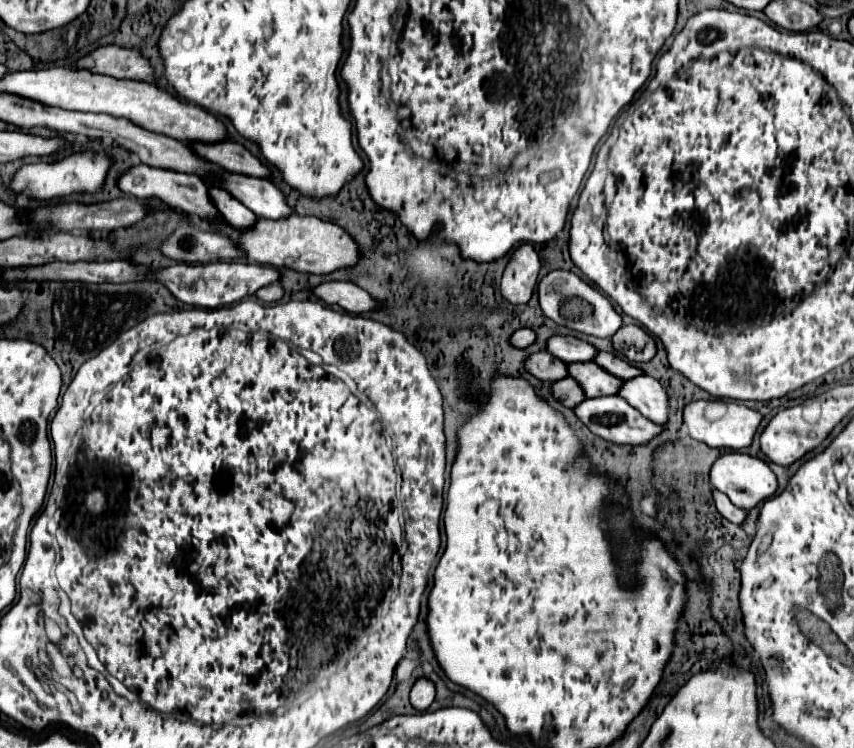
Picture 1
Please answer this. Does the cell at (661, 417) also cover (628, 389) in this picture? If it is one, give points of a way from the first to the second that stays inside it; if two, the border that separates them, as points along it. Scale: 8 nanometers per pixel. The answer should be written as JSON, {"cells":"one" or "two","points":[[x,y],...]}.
{"cells":"one","points":[[651,403]]}

